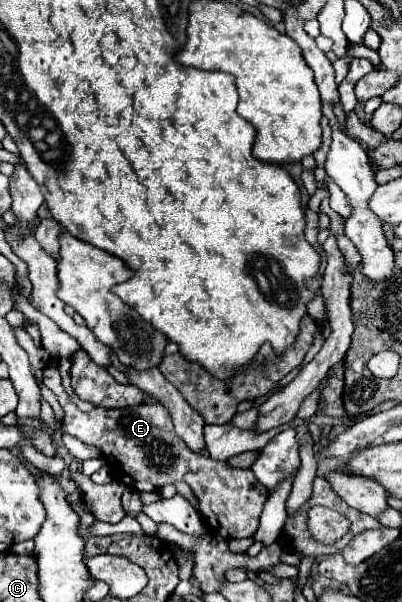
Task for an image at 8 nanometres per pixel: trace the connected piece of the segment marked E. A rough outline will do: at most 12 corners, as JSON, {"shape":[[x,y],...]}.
{"shape":[[42,368],[62,432],[138,492],[188,482],[208,532],[250,538],[270,492],[194,454],[158,402],[82,412]]}

